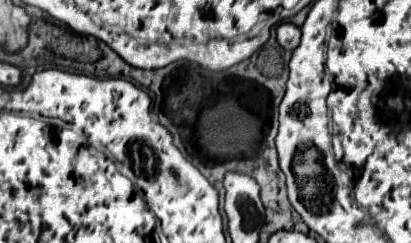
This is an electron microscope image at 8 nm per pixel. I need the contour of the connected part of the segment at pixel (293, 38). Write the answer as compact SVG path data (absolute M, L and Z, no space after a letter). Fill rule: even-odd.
M285 22L277 28L277 42L281 48L285 50L295 50L299 46L299 40L301 40L301 30L299 26L291 24L291 22Z

